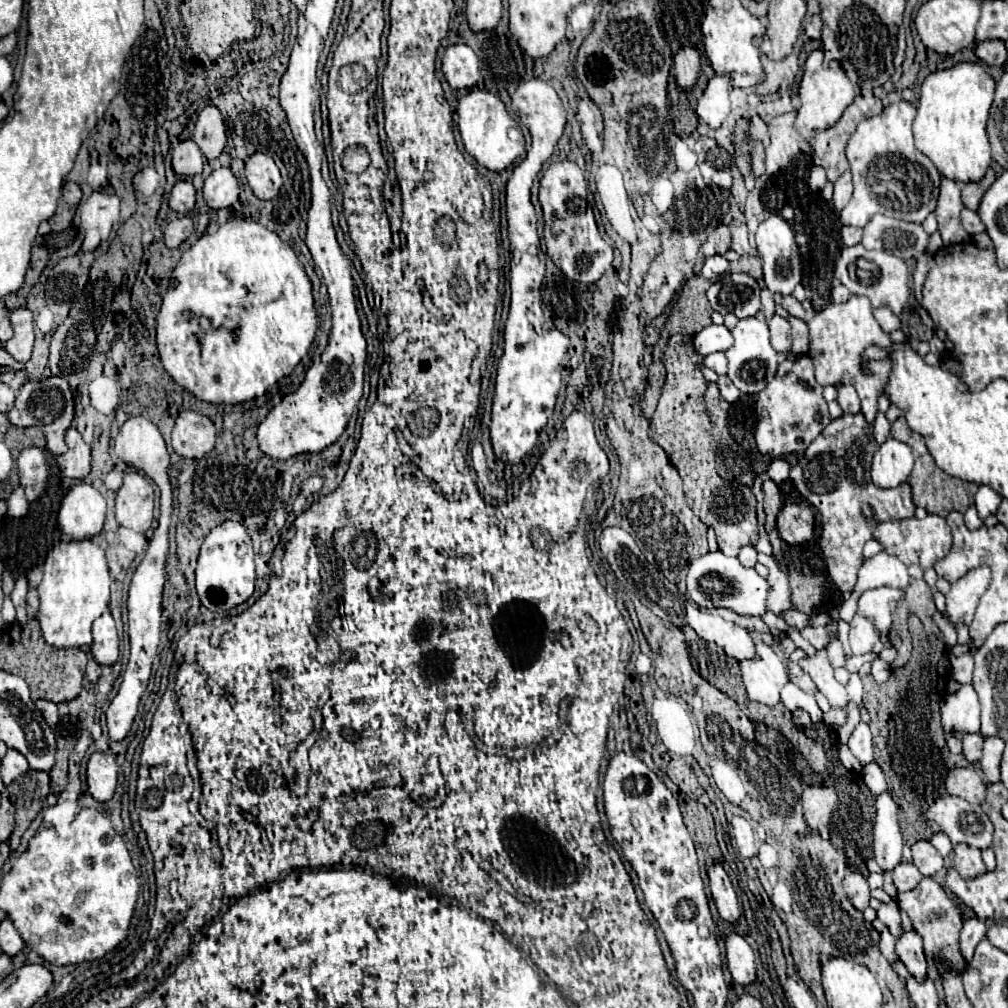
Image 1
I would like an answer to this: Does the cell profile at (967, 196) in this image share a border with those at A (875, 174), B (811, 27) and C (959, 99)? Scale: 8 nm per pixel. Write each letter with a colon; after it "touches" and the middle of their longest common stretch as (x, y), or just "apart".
A: apart
B: apart
C: touches (976, 180)

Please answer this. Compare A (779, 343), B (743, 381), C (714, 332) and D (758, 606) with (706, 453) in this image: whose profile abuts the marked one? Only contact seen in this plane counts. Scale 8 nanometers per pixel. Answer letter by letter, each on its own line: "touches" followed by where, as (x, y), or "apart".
A: apart
B: apart
C: touches (696, 348)
D: touches (725, 553)

